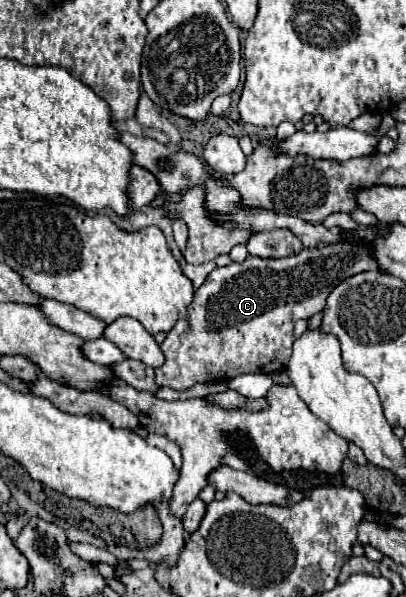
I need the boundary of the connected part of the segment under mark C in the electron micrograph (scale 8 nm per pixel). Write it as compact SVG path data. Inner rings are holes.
M332 213L328 215L328 219L324 219L324 227L326 229L340 227L344 231L350 231L356 241L342 239L326 247L314 247L314 249L306 247L300 253L284 259L260 259L260 257L248 255L242 263L230 263L226 267L214 269L206 277L202 287L194 293L192 307L188 307L188 319L178 321L174 329L166 335L164 343L160 345L166 355L166 363L160 369L156 369L156 383L160 383L160 387L186 391L196 383L228 381L244 373L278 373L286 369L292 355L294 323L298 319L308 321L312 315L320 313L324 309L326 297L344 279L358 275L362 271L382 269L372 253L374 239L388 235L388 231L382 225L378 225L378 229L370 229L352 221L348 213Z

